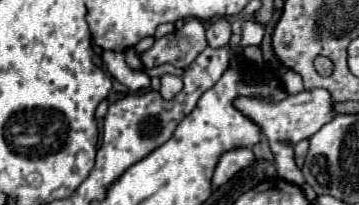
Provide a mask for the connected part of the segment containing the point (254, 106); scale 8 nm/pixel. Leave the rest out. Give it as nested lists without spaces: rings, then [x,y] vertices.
[[[311,89],[311,91],[301,91],[295,95],[287,93],[281,101],[265,101],[263,97],[247,97],[247,95],[237,95],[237,101],[235,101],[237,109],[245,117],[249,117],[255,125],[259,125],[263,137],[267,137],[275,163],[277,163],[279,177],[299,187],[305,183],[305,179],[301,169],[293,161],[293,147],[301,139],[309,139],[315,131],[319,131],[319,127],[323,127],[323,123],[327,123],[333,117],[331,103],[333,99],[327,89]]]

